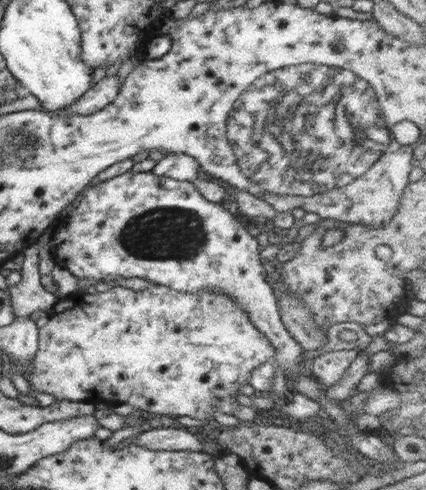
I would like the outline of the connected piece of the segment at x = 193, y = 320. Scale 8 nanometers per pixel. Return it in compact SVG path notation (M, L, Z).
M154 285L148 289L138 290L138 292L121 286L113 287L107 292L96 292L95 294L77 292L71 297L59 299L56 305L50 306L49 319L48 324L39 329L38 352L36 352L34 360L32 360L32 372L28 376L28 382L31 389L36 393L46 392L46 394L52 394L56 401L83 401L98 405L126 403L158 416L162 414L167 414L173 418L190 416L190 418L209 421L214 418L214 412L231 414L234 406L236 406L236 398L233 396L238 394L238 387L240 385L247 386L250 374L258 366L273 361L276 356L274 345L266 339L266 335L260 333L250 323L250 315L244 313L244 308L240 304L232 302L230 297L220 295L220 293L210 293L210 290L186 293L177 292L161 285Z

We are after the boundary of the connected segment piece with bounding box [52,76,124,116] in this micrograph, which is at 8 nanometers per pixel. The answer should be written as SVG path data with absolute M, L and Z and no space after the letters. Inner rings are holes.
M118 76L104 77L69 107L63 108L58 112L52 111L52 113L60 116L88 116L110 104L120 92L122 84L124 84L124 81L120 83Z

